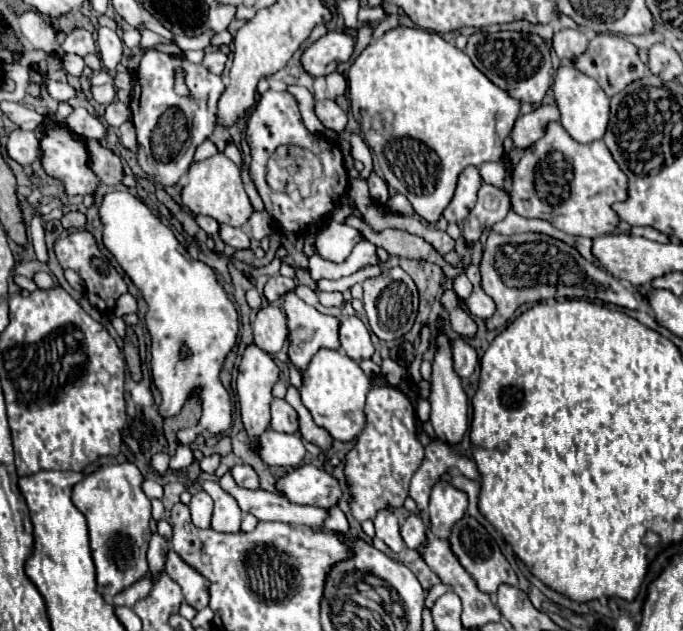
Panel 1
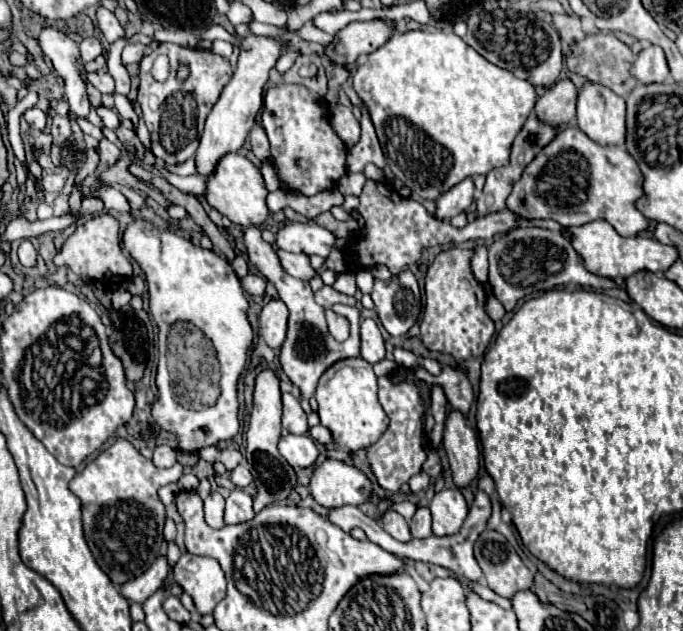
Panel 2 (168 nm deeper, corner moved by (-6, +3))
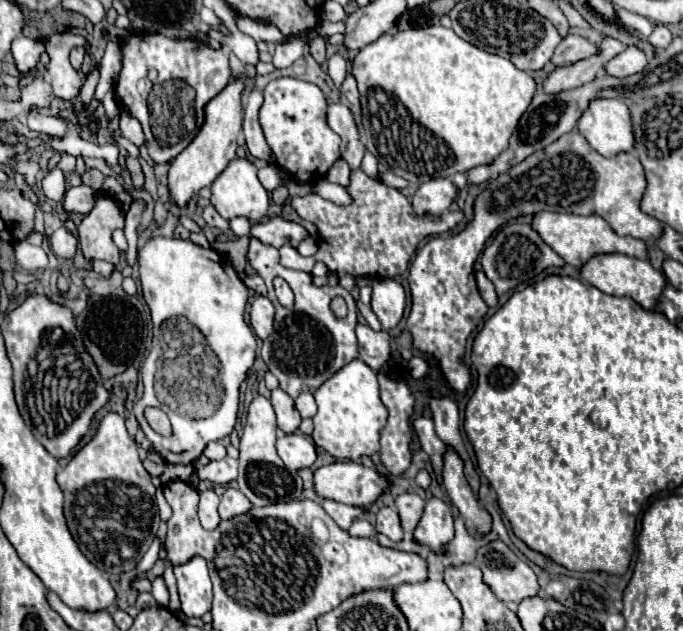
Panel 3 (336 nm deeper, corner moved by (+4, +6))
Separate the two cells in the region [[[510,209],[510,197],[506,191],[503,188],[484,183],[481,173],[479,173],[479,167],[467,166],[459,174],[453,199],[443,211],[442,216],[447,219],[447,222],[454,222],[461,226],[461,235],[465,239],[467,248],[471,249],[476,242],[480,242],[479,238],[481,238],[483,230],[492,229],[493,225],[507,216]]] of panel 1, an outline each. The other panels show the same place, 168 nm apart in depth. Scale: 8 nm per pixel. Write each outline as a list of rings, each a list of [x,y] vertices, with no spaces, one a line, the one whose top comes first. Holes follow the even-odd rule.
[[[467,166],[462,170],[458,177],[453,199],[442,214],[447,222],[462,225],[473,210],[474,203],[477,203],[478,191],[483,183],[484,180],[481,178],[481,173],[479,173],[479,167]]]
[[[483,183],[478,191],[477,203],[461,225],[461,235],[467,248],[471,249],[476,242],[480,242],[483,230],[492,229],[507,216],[510,209],[510,197],[503,188]]]

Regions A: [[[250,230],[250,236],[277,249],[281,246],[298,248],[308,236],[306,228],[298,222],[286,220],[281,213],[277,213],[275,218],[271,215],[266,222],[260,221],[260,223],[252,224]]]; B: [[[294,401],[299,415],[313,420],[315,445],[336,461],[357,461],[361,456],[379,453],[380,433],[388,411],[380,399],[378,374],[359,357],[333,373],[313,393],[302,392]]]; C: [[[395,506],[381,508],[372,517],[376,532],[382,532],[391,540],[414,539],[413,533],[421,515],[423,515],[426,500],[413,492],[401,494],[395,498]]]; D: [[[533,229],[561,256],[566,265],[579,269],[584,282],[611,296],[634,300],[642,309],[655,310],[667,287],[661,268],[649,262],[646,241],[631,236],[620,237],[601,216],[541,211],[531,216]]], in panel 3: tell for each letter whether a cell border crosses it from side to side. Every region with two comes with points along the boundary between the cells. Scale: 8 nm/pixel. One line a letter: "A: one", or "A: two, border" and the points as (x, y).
A: one
B: two, border (312, 393), (311, 395), (317, 409), (312, 419)
C: two, border (395, 506), (399, 522), (404, 538)
D: two, border (648, 259), (639, 259), (615, 252), (602, 253), (593, 255), (579, 269)

